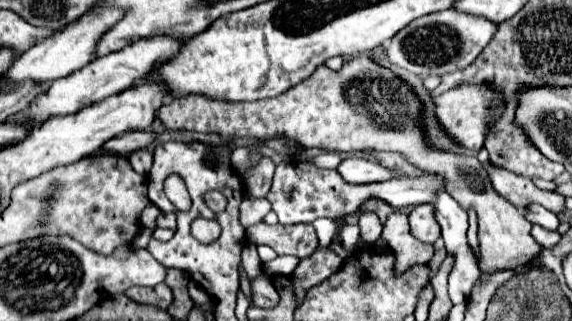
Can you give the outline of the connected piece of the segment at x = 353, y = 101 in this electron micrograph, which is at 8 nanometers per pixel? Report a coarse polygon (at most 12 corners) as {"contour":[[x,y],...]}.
{"contour":[[361,54],[277,98],[189,94],[165,128],[397,152],[477,212],[481,272],[541,246],[475,156],[427,142],[421,100]]}

